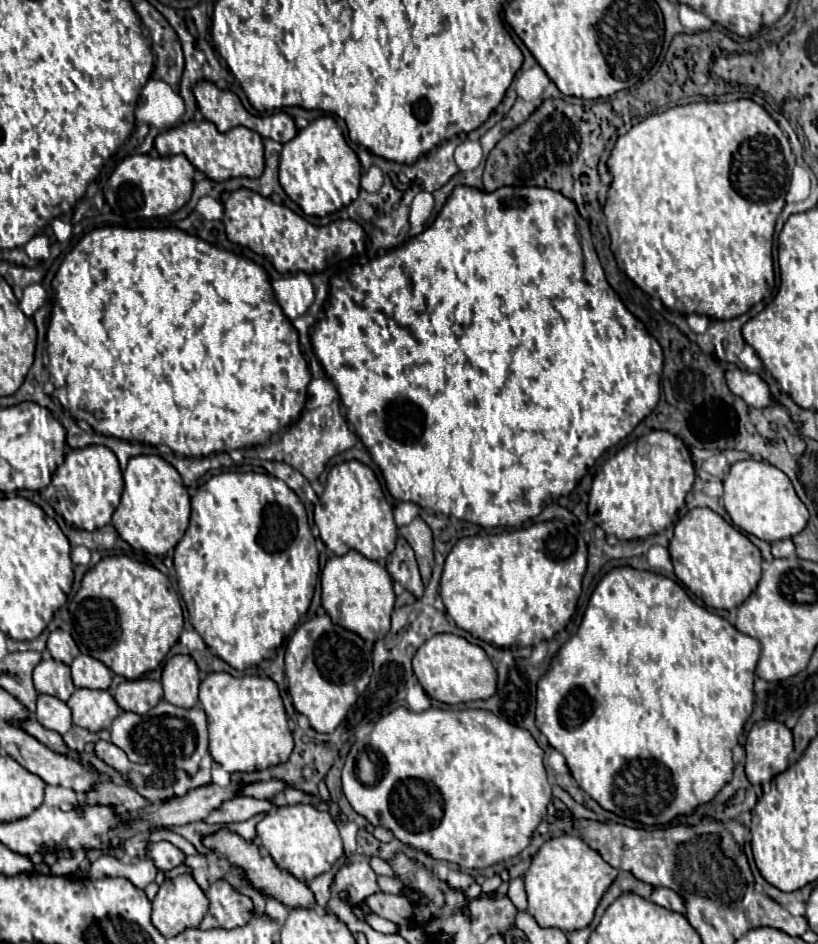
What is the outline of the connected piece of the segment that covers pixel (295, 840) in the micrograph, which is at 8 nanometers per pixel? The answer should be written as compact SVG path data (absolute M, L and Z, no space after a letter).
M309 803L285 805L269 811L263 821L259 821L257 835L273 861L299 881L311 881L313 877L329 871L333 863L343 855L343 841L337 823L329 811L319 811Z

